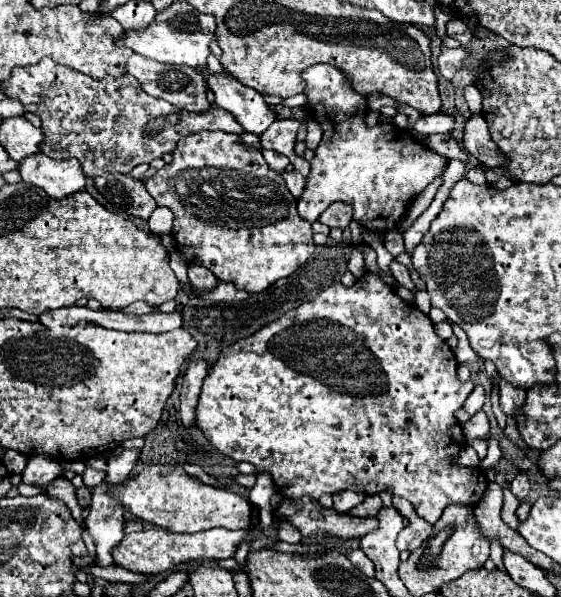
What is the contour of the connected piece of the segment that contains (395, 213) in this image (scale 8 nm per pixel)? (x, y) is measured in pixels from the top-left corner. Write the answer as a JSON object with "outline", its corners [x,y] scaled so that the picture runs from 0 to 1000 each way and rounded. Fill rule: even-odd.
{"outline":[[[567,106],[549,112],[538,122],[538,132],[545,139],[542,159],[545,159],[545,183],[553,186],[553,196],[567,203],[578,226],[563,250],[560,266],[553,270],[553,293],[545,317],[531,337],[531,357],[535,363],[549,367],[553,374],[563,370],[563,337],[610,337],[620,340],[631,350],[631,370],[638,370],[649,384],[670,394],[684,394],[688,387],[706,384],[724,363],[734,333],[752,323],[777,296],[784,296],[795,283],[795,266],[774,256],[770,250],[756,246],[749,236],[731,229],[727,223],[706,223],[702,206],[670,206],[656,209],[656,173],[652,162],[631,152],[627,136],[620,126],[592,109]]]}

